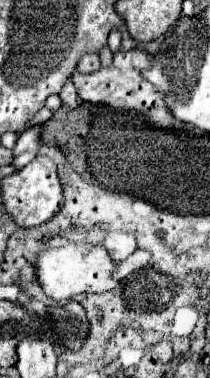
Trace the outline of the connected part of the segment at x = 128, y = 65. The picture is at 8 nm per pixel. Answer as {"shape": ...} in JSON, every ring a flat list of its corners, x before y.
{"shape":[[133,48,129,52,115,54,111,68,101,68,101,70,97,70,93,74,75,72,71,80,73,80,73,84,75,84,77,92,79,92,79,98,83,102,105,104,105,106,111,106,115,110,125,110,125,112,137,112,139,116,147,118,153,126,163,128,163,130,189,130,187,124,181,124,171,114,171,110,167,110,165,96,151,82,147,82,143,78,141,72,147,70,147,68,151,68,151,66,153,66,153,56,147,54,141,48]]}

